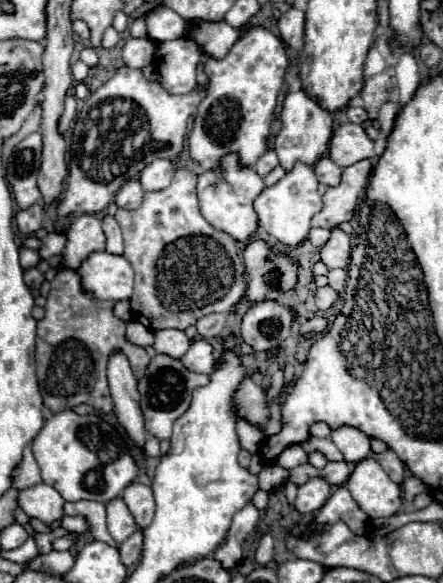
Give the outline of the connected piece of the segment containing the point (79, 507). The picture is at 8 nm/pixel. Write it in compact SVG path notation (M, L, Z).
M83 500L83 502L67 502L65 504L65 514L67 516L83 516L87 520L87 524L95 530L91 530L95 540L103 540L109 546L117 546L117 542L109 536L107 526L105 526L105 504L101 502L91 502L91 500Z

